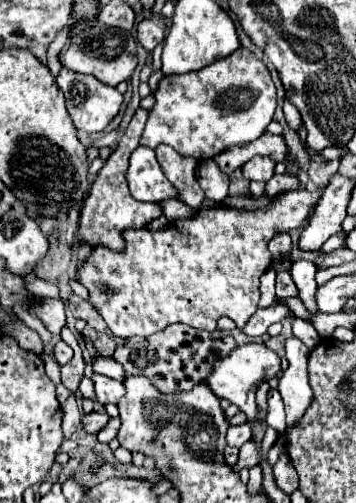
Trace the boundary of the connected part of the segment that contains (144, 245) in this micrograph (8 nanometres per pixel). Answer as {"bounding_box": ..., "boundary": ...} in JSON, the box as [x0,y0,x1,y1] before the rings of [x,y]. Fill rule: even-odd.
{"bounding_box":[78,187,324,339],"boundary":[[[300,187],[300,189],[296,189],[296,191],[288,191],[286,195],[280,195],[280,197],[274,201],[274,205],[272,205],[270,209],[262,209],[262,211],[234,211],[234,209],[224,207],[224,205],[220,205],[220,207],[210,207],[210,209],[200,209],[192,219],[188,219],[188,221],[174,221],[174,223],[170,223],[164,231],[156,231],[156,233],[152,233],[152,231],[148,231],[148,229],[126,229],[126,231],[124,231],[124,241],[126,241],[124,251],[122,251],[122,253],[114,253],[114,251],[110,251],[110,249],[106,249],[106,247],[92,249],[90,261],[78,271],[78,281],[90,291],[90,303],[92,303],[92,307],[104,317],[108,329],[110,329],[116,337],[122,337],[122,339],[130,339],[130,337],[150,337],[152,333],[158,333],[158,331],[162,331],[164,327],[168,327],[168,325],[172,325],[172,323],[186,323],[186,325],[190,325],[190,327],[194,327],[194,329],[212,332],[216,330],[218,319],[224,317],[224,315],[230,317],[230,319],[234,319],[236,325],[238,325],[238,329],[244,329],[246,321],[248,321],[248,319],[252,317],[252,313],[258,309],[258,301],[260,301],[260,277],[262,277],[262,273],[270,267],[270,261],[272,261],[272,255],[270,255],[270,251],[268,251],[268,241],[270,241],[276,233],[280,233],[280,231],[292,231],[292,229],[302,227],[304,221],[306,221],[308,215],[310,215],[310,211],[312,211],[312,209],[316,207],[316,203],[320,201],[322,191],[324,191],[324,187],[318,189],[318,191],[308,191],[308,189]]]}

